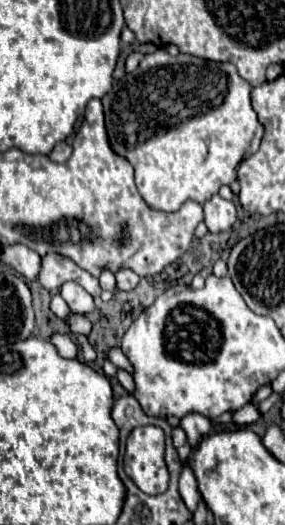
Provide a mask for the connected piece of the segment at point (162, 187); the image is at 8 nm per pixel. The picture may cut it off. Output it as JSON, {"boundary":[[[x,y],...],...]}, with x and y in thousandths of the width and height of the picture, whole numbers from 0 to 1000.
{"boundary":[[[554,93],[547,101],[533,105],[512,105],[484,131],[470,139],[449,139],[435,143],[421,154],[400,158],[400,170],[386,177],[372,177],[358,185],[358,196],[365,196],[365,219],[372,219],[372,246],[379,246],[379,265],[386,265],[386,276],[393,284],[442,299],[463,314],[470,314],[470,326],[477,326],[477,356],[491,364],[491,371],[505,375],[505,383],[540,394],[540,398],[561,398],[561,402],[625,402],[632,390],[660,379],[681,379],[695,387],[723,387],[779,352],[807,352],[821,341],[828,341],[828,318],[849,310],[849,303],[863,295],[884,295],[905,280],[912,280],[912,269],[919,269],[919,257],[926,257],[926,242],[919,234],[905,230],[905,219],[884,204],[884,162],[863,158],[863,150],[849,150],[835,143],[835,131],[814,124],[814,120],[751,120],[751,116],[723,116],[723,112],[702,112],[702,109],[681,109],[681,105],[660,105],[660,101],[625,101],[618,109],[589,105],[582,93]]]}

